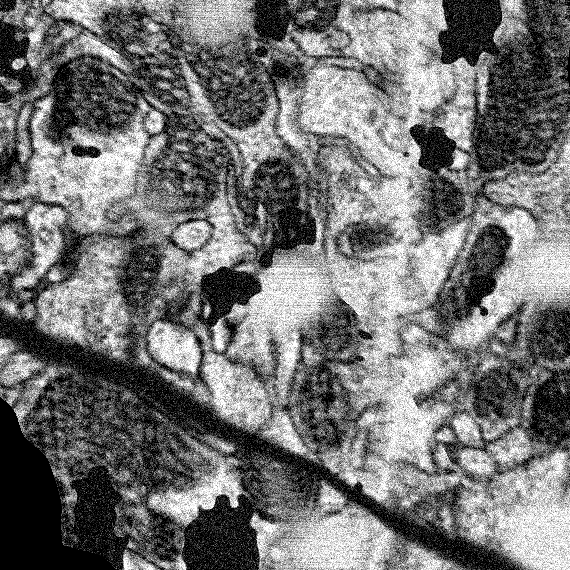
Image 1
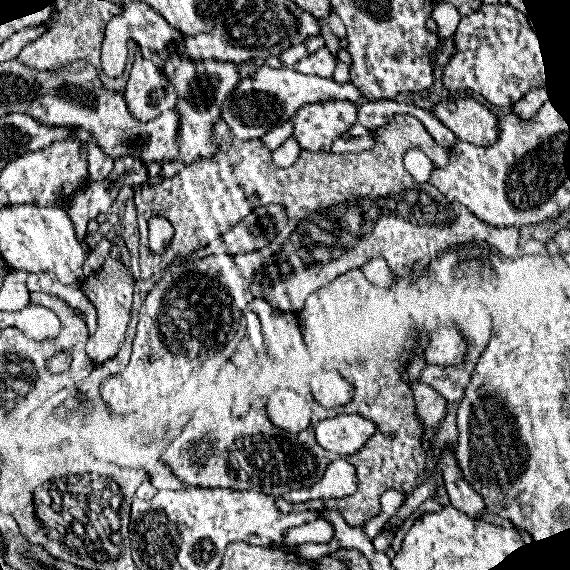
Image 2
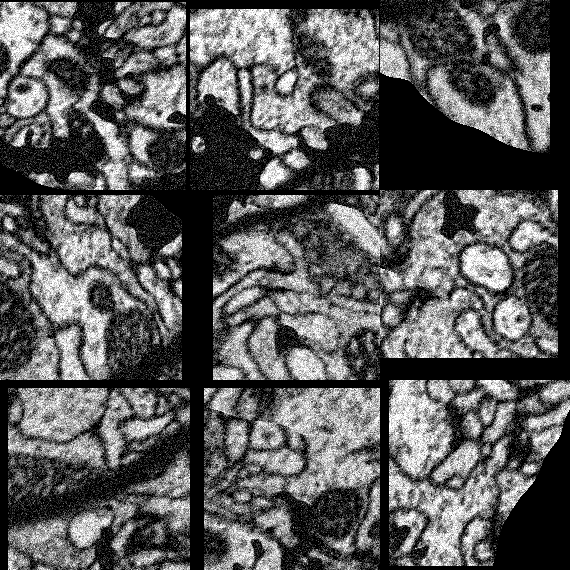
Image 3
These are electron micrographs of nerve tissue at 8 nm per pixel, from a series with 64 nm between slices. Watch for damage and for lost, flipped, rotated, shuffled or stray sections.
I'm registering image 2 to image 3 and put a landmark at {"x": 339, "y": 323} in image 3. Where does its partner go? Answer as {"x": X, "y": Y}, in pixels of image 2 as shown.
{"x": 50, "y": 379}

